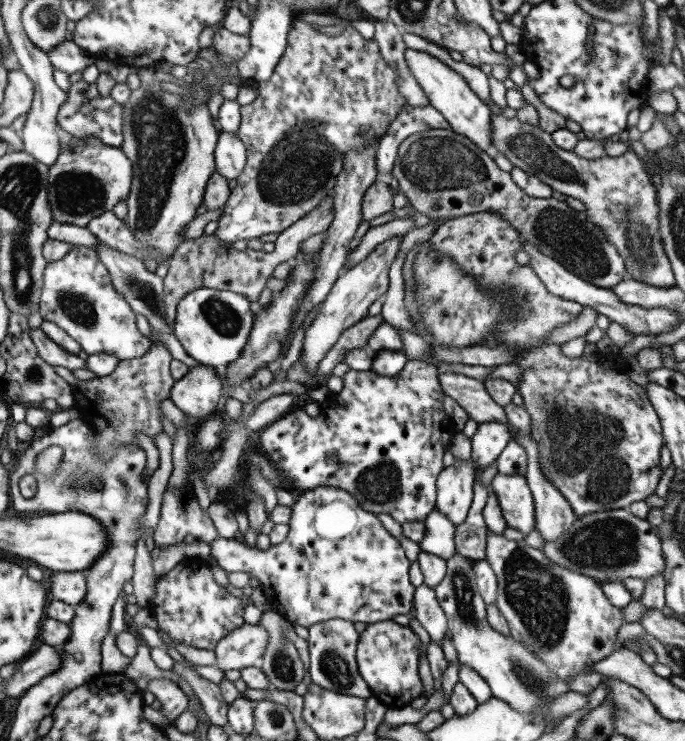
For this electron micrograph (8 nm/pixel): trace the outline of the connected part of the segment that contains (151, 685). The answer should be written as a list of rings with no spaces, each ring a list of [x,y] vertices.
[[[159,677],[159,679],[149,679],[146,683],[147,686],[141,692],[151,692],[154,698],[159,700],[159,711],[166,714],[165,717],[169,722],[173,722],[187,708],[188,697],[171,679]]]

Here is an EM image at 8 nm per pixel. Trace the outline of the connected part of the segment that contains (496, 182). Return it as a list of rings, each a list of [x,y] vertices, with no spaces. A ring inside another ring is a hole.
[[[443,129],[413,134],[399,143],[397,153],[390,177],[397,180],[397,190],[405,195],[407,203],[429,219],[452,219],[476,212],[494,211],[507,221],[518,235],[535,245],[542,255],[552,258],[567,272],[571,272],[581,280],[599,288],[612,288],[622,281],[621,275],[624,271],[622,257],[617,254],[613,244],[607,242],[603,232],[587,220],[584,211],[571,210],[565,201],[559,201],[551,196],[549,198],[527,196],[511,180],[509,172],[500,170],[488,153],[479,150],[475,144],[471,144],[463,136]]]

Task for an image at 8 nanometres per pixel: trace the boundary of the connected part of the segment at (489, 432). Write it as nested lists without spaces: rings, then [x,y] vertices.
[[[483,422],[477,425],[470,438],[470,460],[483,471],[495,462],[501,450],[511,439],[511,434],[501,422]]]

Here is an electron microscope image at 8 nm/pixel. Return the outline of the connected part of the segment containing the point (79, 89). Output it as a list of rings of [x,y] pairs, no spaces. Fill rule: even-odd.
[[[83,79],[71,83],[66,94],[65,101],[57,111],[56,124],[79,141],[96,139],[107,146],[119,149],[123,141],[121,116],[123,105],[115,102],[109,95],[100,96],[95,83],[87,83]]]

